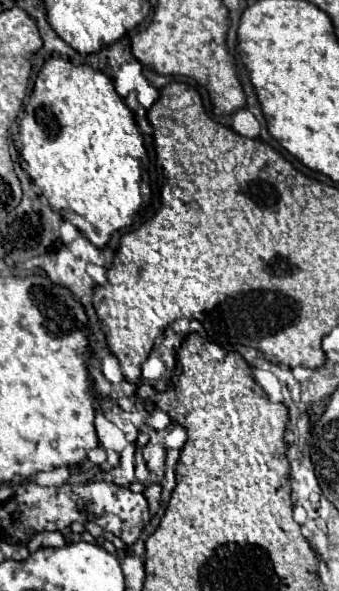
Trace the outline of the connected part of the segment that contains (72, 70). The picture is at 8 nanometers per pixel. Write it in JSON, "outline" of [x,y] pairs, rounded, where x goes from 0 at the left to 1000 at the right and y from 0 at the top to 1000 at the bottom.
{"outline":[[[150,96],[145,107],[115,120],[109,134],[103,134],[103,144],[97,144],[97,157],[86,161],[86,174],[74,181],[74,191],[56,205],[56,235],[62,235],[62,266],[80,272],[86,279],[86,296],[97,303],[97,310],[121,320],[121,330],[139,337],[145,350],[180,364],[192,374],[215,377],[280,418],[292,421],[310,421],[327,398],[363,384],[381,384],[404,374],[410,360],[445,343],[451,330],[445,330],[445,313],[440,313],[440,262],[434,262],[434,252],[428,252],[428,239],[416,232],[416,225],[404,222],[404,212],[398,212],[398,201],[392,201],[392,191],[381,188],[381,181],[369,178],[369,171],[351,164],[351,157],[339,154],[339,144],[333,144],[333,134],[322,134],[316,127],[304,127],[298,120],[280,120],[268,117],[263,110],[215,110],[209,103],[192,103],[180,96]]]}

